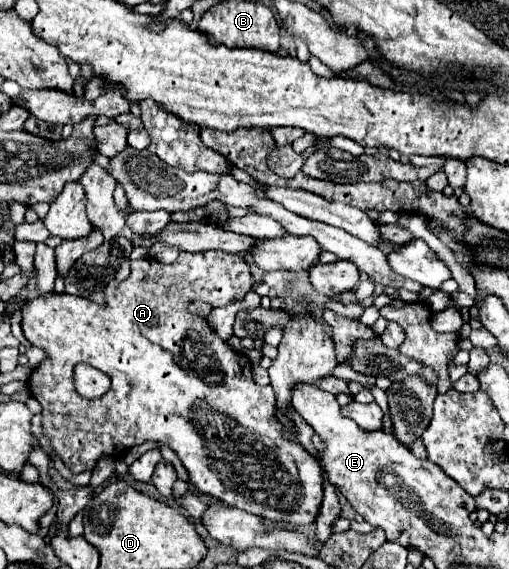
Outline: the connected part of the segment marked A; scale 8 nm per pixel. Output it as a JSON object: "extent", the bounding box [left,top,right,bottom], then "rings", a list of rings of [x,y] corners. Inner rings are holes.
{"extent":[22,251,324,523],"rings":[[[182,251],[178,261],[174,261],[172,265],[164,265],[164,263],[160,263],[156,259],[138,259],[138,261],[130,263],[130,269],[132,269],[132,273],[130,273],[130,277],[126,281],[112,281],[112,285],[106,285],[106,289],[104,289],[106,303],[104,305],[98,305],[98,303],[94,303],[94,301],[90,301],[86,297],[78,297],[78,295],[70,295],[70,293],[48,293],[48,295],[40,295],[40,297],[36,297],[32,301],[26,301],[22,305],[22,331],[24,331],[24,337],[34,347],[40,347],[46,353],[44,361],[32,371],[30,379],[28,379],[28,387],[30,387],[32,397],[36,397],[40,401],[40,405],[42,405],[42,429],[44,429],[44,435],[50,441],[54,453],[64,461],[64,465],[72,473],[82,473],[82,471],[94,469],[96,461],[102,455],[112,455],[114,453],[112,457],[118,457],[116,453],[122,453],[122,451],[126,451],[126,449],[130,449],[134,445],[140,445],[144,441],[160,441],[162,445],[168,445],[180,457],[182,465],[186,467],[186,471],[190,475],[190,481],[194,483],[194,487],[198,491],[218,497],[228,507],[244,509],[244,511],[254,513],[254,515],[258,515],[262,519],[268,519],[268,521],[312,523],[316,519],[318,507],[322,503],[322,481],[324,481],[322,465],[292,435],[284,435],[280,431],[280,423],[274,417],[274,413],[276,413],[274,391],[272,391],[270,385],[260,387],[260,385],[254,383],[252,365],[250,365],[248,357],[244,353],[232,351],[232,347],[226,341],[218,339],[216,333],[210,329],[206,319],[192,317],[186,311],[186,307],[188,307],[188,303],[192,299],[202,299],[204,303],[210,303],[212,307],[222,307],[222,305],[242,301],[244,295],[250,291],[250,287],[254,283],[250,267],[244,261],[244,257],[232,255],[232,253],[226,253],[226,251],[202,251],[202,253],[186,253],[186,251]],[[80,361],[100,369],[102,373],[106,373],[112,379],[110,391],[106,395],[86,401],[76,393],[72,373],[74,373],[74,365],[80,363]]]}

